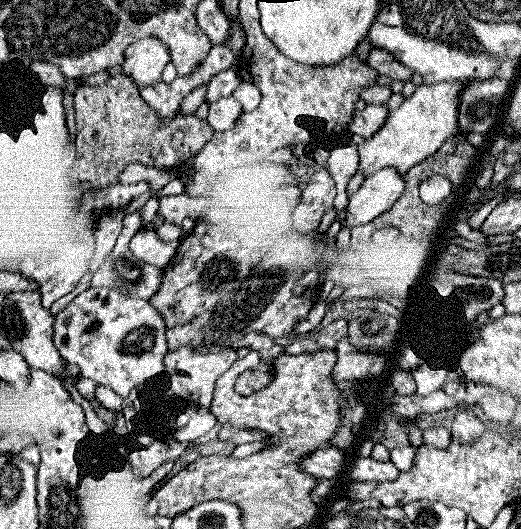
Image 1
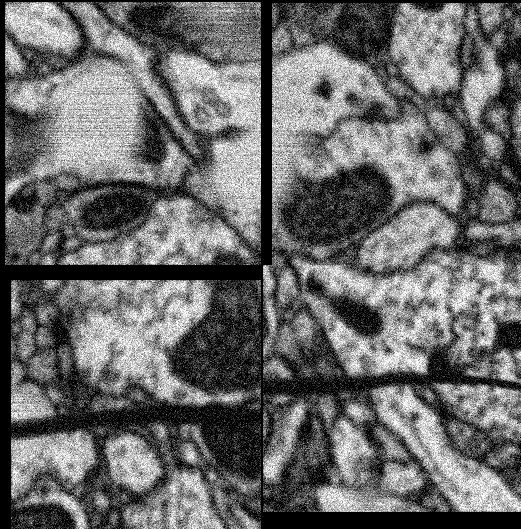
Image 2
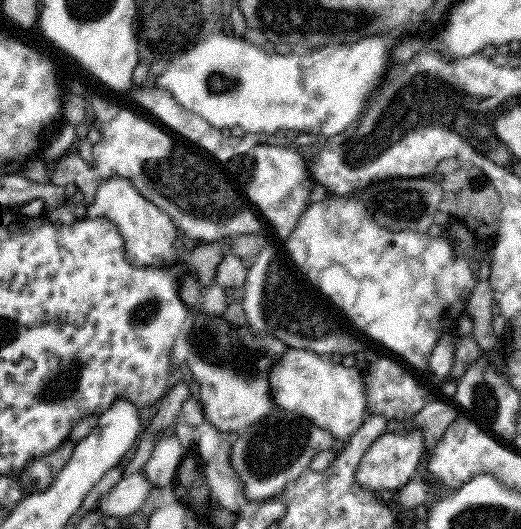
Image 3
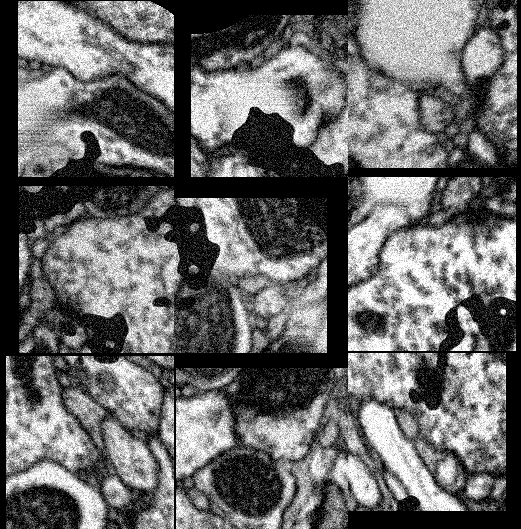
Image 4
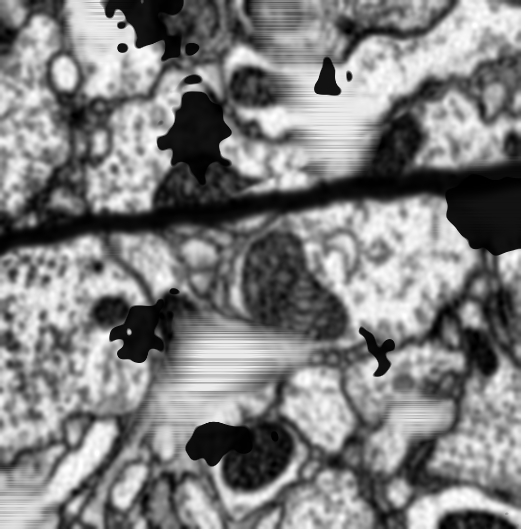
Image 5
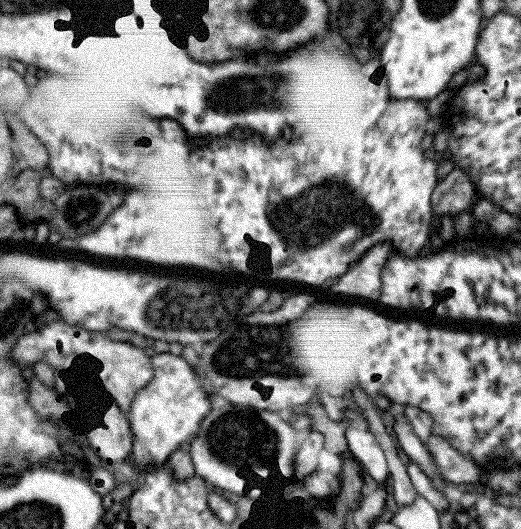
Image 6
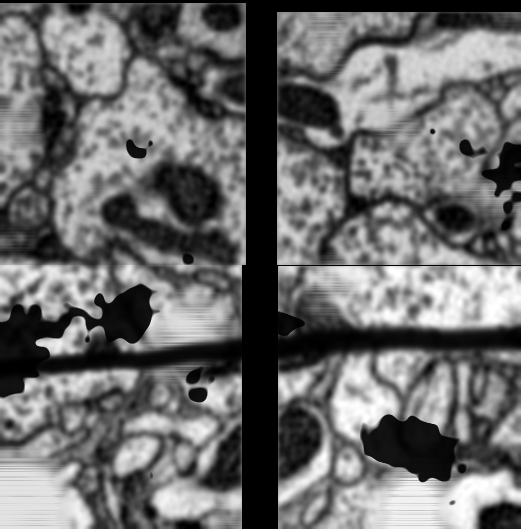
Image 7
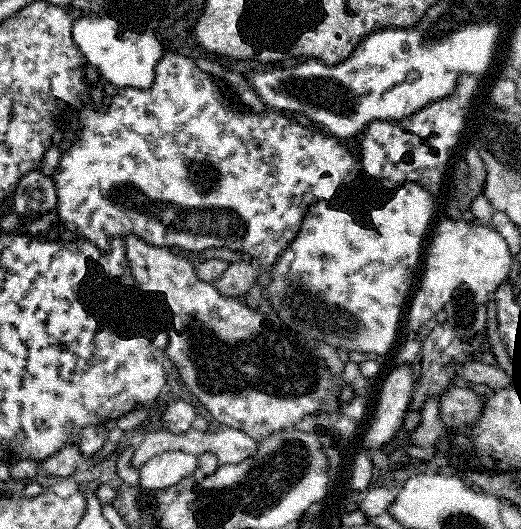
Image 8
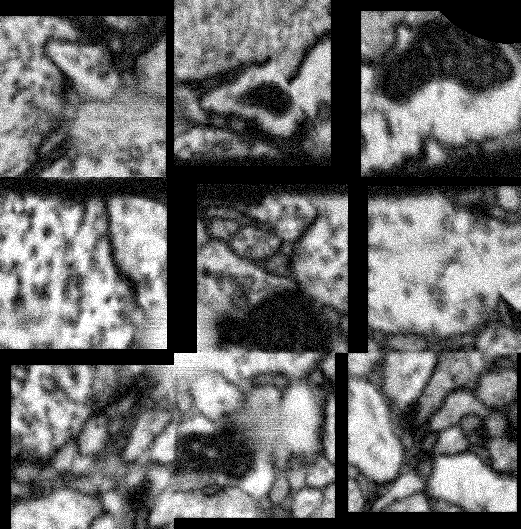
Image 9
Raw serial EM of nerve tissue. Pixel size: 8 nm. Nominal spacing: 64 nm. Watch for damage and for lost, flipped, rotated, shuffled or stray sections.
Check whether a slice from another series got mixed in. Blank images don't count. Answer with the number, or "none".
1

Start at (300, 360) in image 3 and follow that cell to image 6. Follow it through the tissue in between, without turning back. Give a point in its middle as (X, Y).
(170, 413)

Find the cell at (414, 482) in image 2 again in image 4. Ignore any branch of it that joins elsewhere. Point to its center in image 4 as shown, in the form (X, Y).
(363, 483)

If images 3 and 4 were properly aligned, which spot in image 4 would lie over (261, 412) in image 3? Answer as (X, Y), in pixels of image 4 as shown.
(261, 446)

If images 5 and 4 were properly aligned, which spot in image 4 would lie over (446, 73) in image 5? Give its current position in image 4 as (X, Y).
(101, 76)

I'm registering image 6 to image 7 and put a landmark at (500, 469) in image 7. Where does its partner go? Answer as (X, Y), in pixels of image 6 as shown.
(37, 470)

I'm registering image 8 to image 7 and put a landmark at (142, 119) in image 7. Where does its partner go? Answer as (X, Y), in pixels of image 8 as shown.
(175, 114)

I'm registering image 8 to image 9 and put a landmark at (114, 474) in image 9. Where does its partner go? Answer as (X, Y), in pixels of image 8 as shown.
(108, 483)

